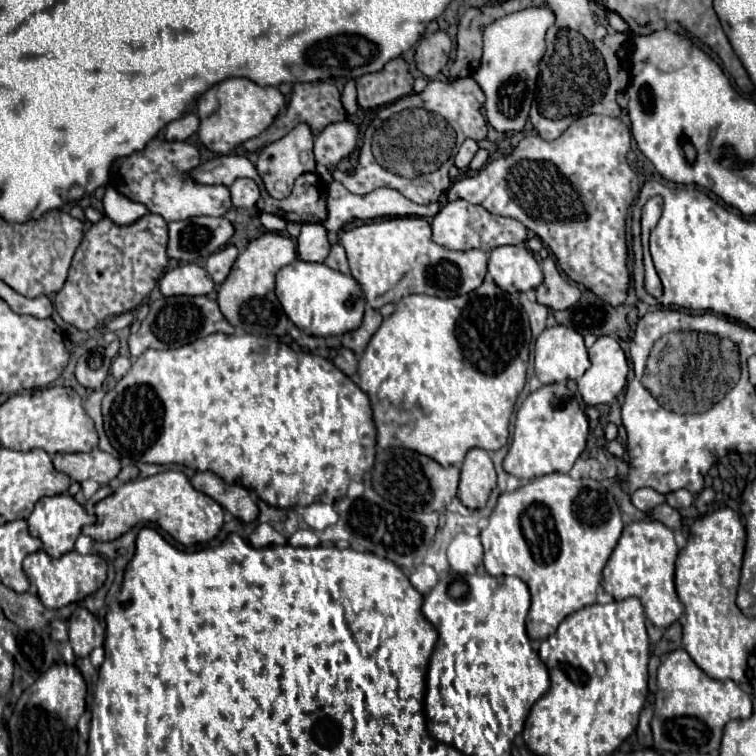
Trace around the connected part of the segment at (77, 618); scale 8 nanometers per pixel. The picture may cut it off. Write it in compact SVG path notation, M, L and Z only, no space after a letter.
M79 607L69 619L68 636L75 657L87 657L94 648L103 645L105 631L94 615Z

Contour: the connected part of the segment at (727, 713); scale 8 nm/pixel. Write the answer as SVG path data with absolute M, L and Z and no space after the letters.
M685 649L671 651L657 671L657 693L653 711L655 747L665 749L665 743L675 743L681 753L717 753L723 727L731 719L747 719L751 715L751 697L733 681L717 681L707 677L689 657Z

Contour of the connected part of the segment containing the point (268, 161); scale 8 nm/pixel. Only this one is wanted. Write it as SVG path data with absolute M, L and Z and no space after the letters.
M297 125L295 129L291 129L285 137L269 143L267 147L261 149L259 159L257 159L257 171L265 183L265 189L271 197L275 199L285 199L291 189L293 183L299 175L303 173L313 173L315 171L315 157L313 157L313 135L309 131L307 125Z

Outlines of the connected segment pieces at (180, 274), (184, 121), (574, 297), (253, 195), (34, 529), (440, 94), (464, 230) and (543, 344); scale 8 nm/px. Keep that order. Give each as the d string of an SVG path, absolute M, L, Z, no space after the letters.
M189 263L189 265L181 265L181 267L167 271L159 281L159 289L167 297L171 295L209 295L215 289L215 283L203 267Z
M189 113L167 125L165 139L167 141L185 141L187 137L191 137L197 131L197 125L199 125L199 117L195 113Z
M547 257L541 267L545 273L545 281L537 287L537 301L541 305L547 305L549 309L573 307L579 301L581 291L573 283L569 283L567 279L561 277L561 273L557 271L557 265L551 257Z
M237 179L231 187L231 199L233 199L233 205L239 209L249 209L249 207L255 207L257 199L259 199L259 189L255 185L253 179Z
M61 493L61 495L53 495L53 497L43 497L41 501L37 501L31 517L27 519L29 523L29 533L37 539L43 541L43 549L49 553L49 557L57 559L69 551L73 551L73 545L83 529L83 525L91 525L95 521L93 515L89 515L71 495Z
M467 77L467 79L457 79L451 83L443 83L443 81L429 81L427 89L423 93L413 93L407 97L401 97L399 101L385 105L378 110L378 117L382 120L388 119L397 111L403 109L411 109L411 107L423 107L427 111L439 113L457 133L457 137L487 137L487 123L485 117L481 113L481 103L485 101L485 95L481 93L479 85Z
M463 199L447 203L433 219L433 241L441 247L453 249L453 251L469 251L469 249L481 249L489 253L495 247L501 245L525 245L527 241L527 229L523 223L511 217L493 215L481 205L467 203Z
M563 325L547 327L535 343L533 363L535 375L543 385L579 379L589 367L583 337Z

